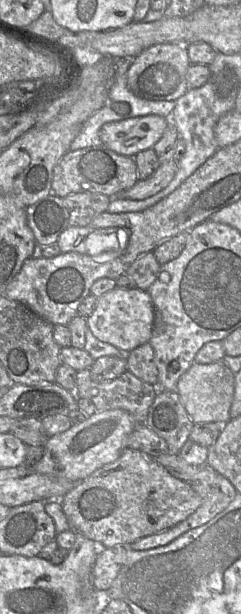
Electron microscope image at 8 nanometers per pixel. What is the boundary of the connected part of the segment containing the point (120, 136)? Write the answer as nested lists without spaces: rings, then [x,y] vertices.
[[[147,115],[105,123],[99,132],[100,139],[107,149],[120,155],[134,157],[137,153],[153,149],[170,123],[170,118]]]

